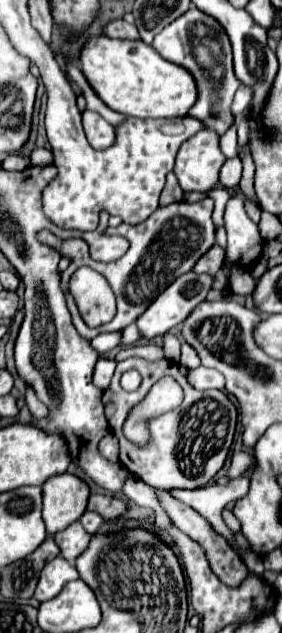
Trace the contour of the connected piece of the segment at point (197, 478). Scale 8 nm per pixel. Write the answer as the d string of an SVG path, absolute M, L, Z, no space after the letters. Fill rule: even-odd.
M127 358L117 364L115 376L109 384L109 388L103 394L103 404L105 404L105 416L111 426L111 432L119 438L121 446L121 464L137 478L141 478L145 484L161 490L173 490L173 488L201 488L213 480L213 476L221 470L225 464L225 458L229 454L235 426L237 426L237 408L229 402L227 394L221 390L195 390L187 384L185 376L179 372L179 366L167 358L157 360L157 362L147 362L139 358ZM137 368L143 372L143 382L139 390L135 392L125 392L119 386L119 378L125 370ZM163 376L173 376L181 388L185 390L185 398L181 406L177 406L171 412L165 412L153 420L149 420L149 442L139 448L131 440L125 438L123 434L123 424L139 402L147 396L151 386L163 378Z

